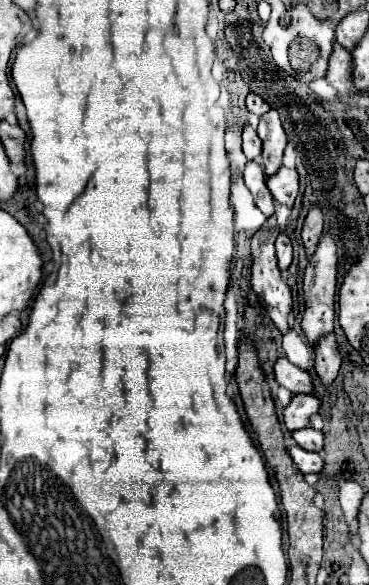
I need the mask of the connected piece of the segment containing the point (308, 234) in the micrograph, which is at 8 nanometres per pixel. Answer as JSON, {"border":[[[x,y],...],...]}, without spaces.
{"border":[[[313,204],[307,218],[305,218],[303,230],[301,230],[301,238],[303,238],[303,244],[305,244],[307,256],[311,256],[315,252],[321,234],[323,234],[323,210],[321,210],[321,206]]]}

